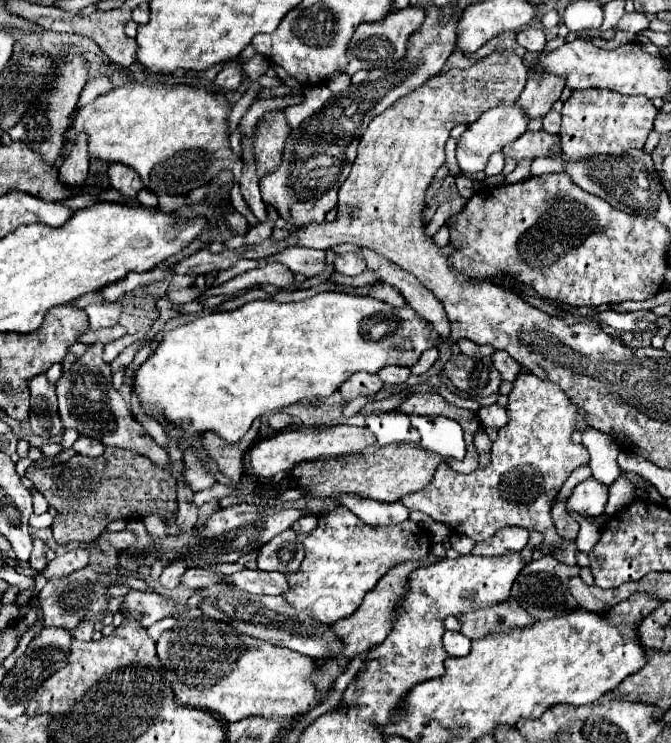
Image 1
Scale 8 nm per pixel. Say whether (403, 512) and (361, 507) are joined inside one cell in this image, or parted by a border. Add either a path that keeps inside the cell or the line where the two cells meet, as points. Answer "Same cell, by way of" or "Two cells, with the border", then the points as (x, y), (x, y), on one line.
Same cell, by way of (382, 511)

